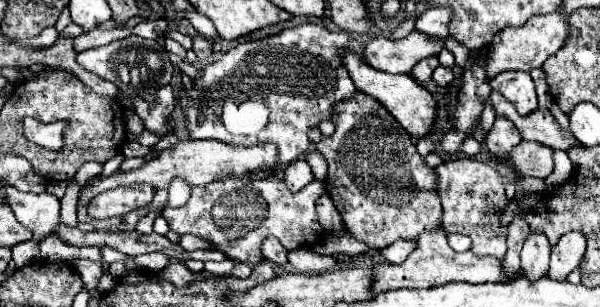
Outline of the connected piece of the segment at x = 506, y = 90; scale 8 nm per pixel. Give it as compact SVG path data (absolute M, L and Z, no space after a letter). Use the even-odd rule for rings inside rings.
M504 71L490 81L490 87L506 97L520 115L528 115L538 109L538 95L530 73Z

